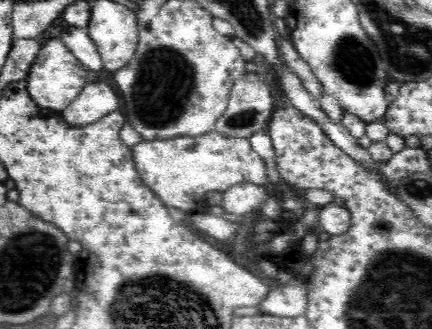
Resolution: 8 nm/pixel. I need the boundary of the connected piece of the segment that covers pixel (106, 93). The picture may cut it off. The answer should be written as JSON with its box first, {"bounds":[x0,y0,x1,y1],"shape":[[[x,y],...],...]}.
{"bounds":[58,80,120,126],"shape":[[[104,80],[88,82],[80,91],[80,94],[66,106],[64,110],[58,112],[60,117],[64,117],[64,121],[72,126],[84,126],[85,124],[96,122],[108,112],[120,110],[120,97],[116,95],[116,91],[110,87]]]}

